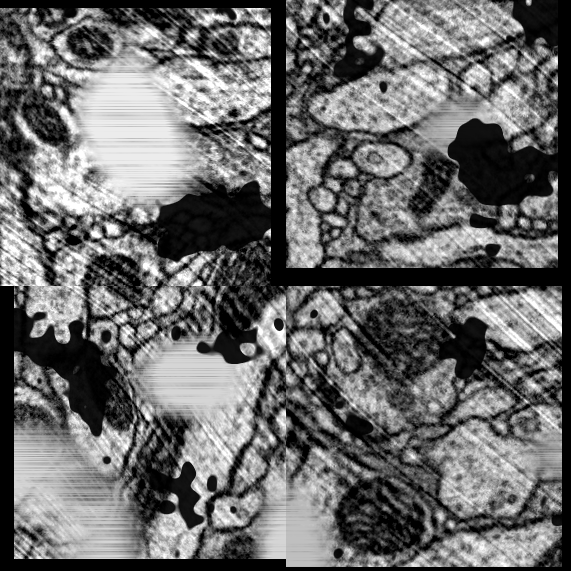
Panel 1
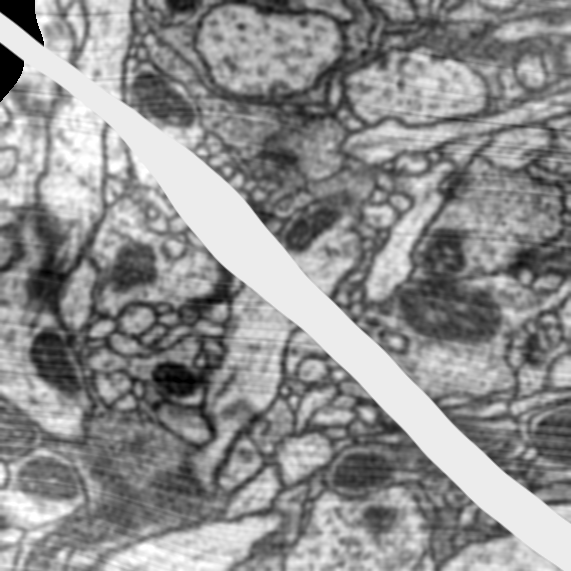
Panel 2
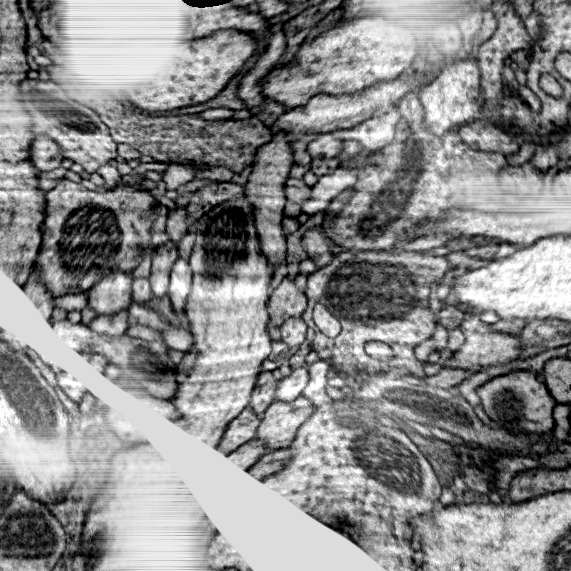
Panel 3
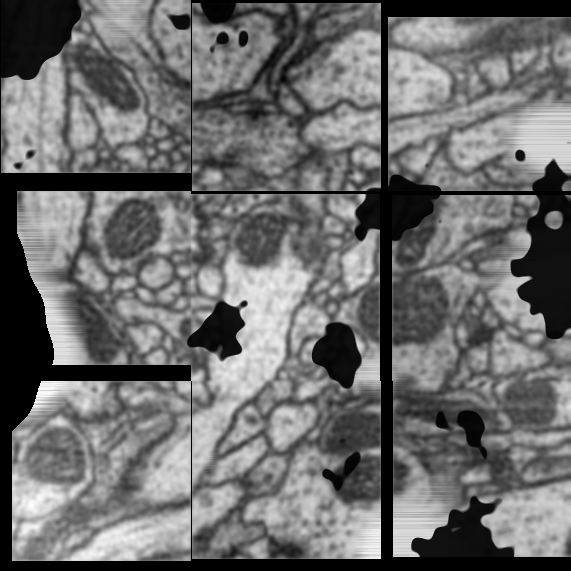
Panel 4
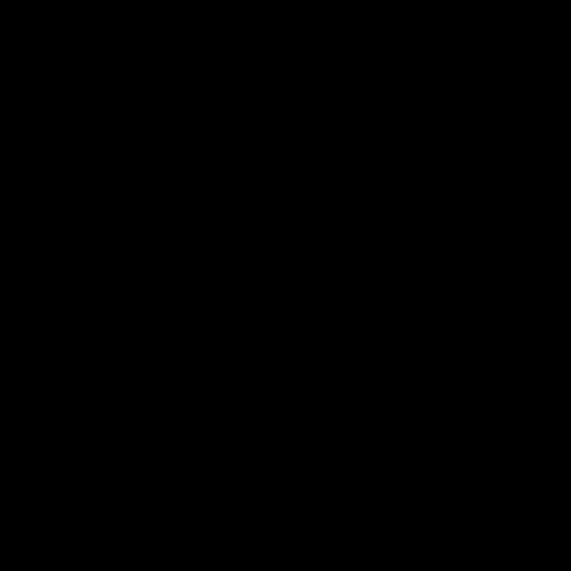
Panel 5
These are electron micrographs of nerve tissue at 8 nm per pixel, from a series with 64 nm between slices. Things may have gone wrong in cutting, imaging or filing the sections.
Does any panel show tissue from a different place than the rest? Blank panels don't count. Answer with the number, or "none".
none

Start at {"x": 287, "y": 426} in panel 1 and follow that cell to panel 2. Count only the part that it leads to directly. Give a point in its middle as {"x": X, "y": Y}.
{"x": 325, "y": 417}

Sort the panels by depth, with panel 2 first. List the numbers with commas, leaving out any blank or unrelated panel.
2, 4, 3, 1

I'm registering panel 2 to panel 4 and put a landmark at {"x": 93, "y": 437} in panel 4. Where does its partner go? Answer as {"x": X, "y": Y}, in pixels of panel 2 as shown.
{"x": 83, "y": 465}

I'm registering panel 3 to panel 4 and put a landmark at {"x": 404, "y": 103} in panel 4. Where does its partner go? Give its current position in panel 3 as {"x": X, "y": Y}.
{"x": 370, "y": 70}

